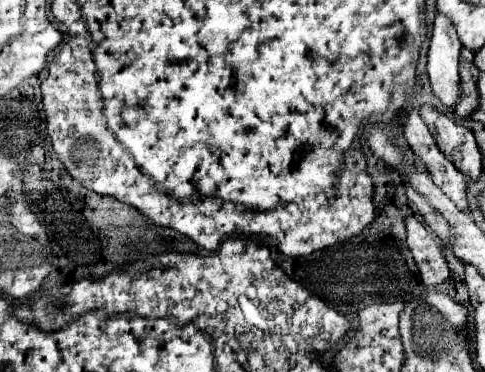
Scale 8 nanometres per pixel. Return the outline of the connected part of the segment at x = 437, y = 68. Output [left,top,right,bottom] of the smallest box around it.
[427,12,461,110]

